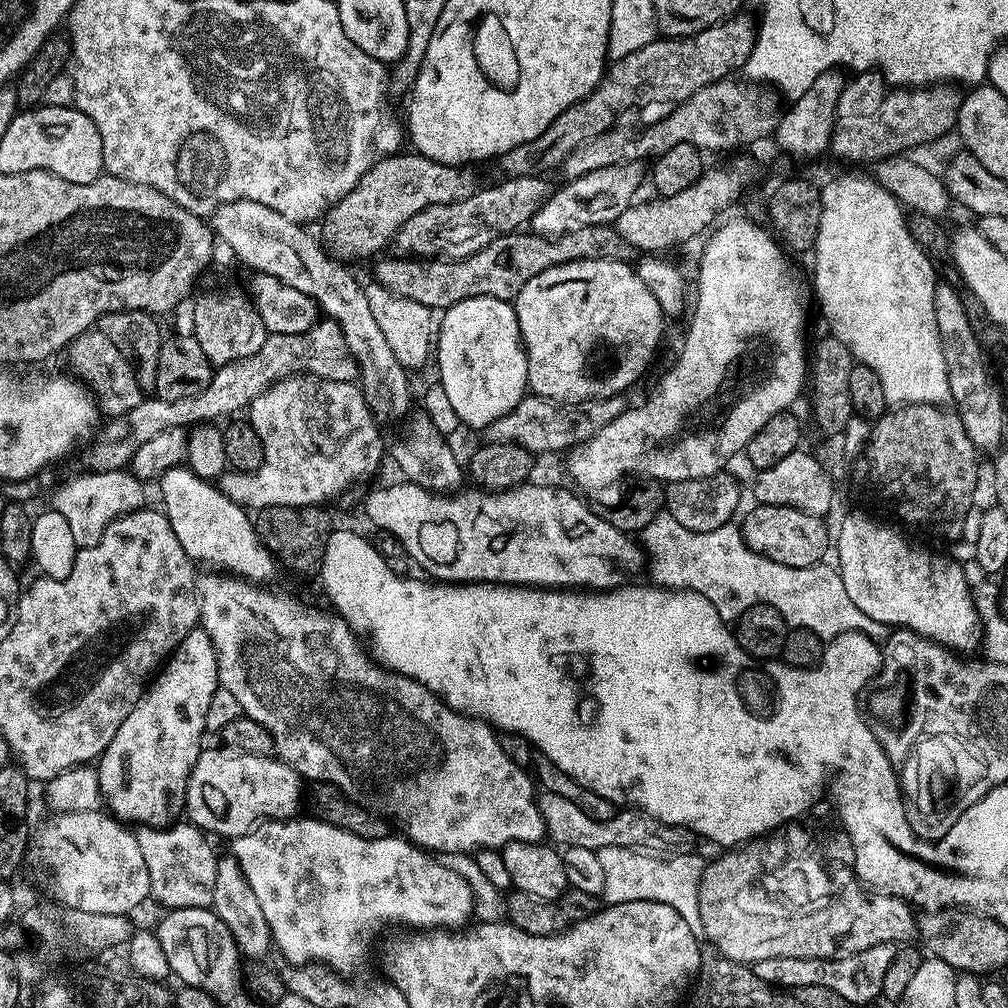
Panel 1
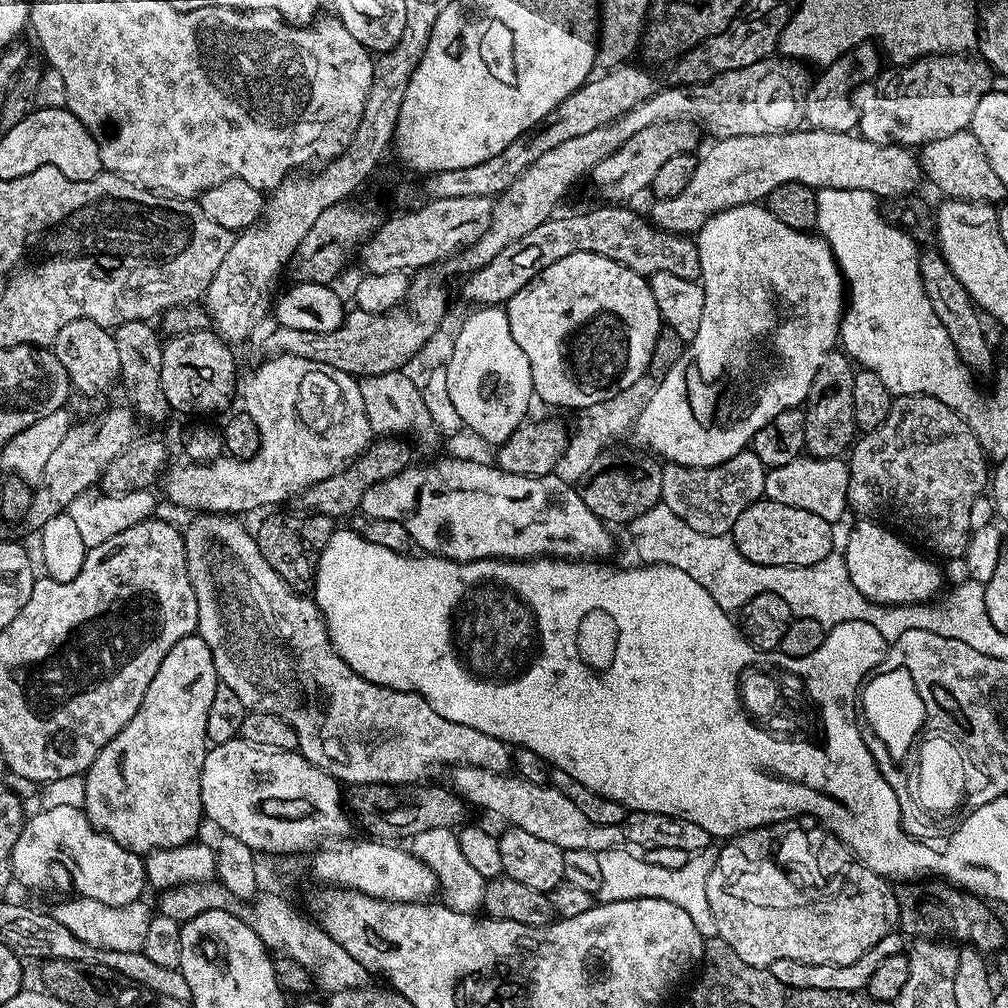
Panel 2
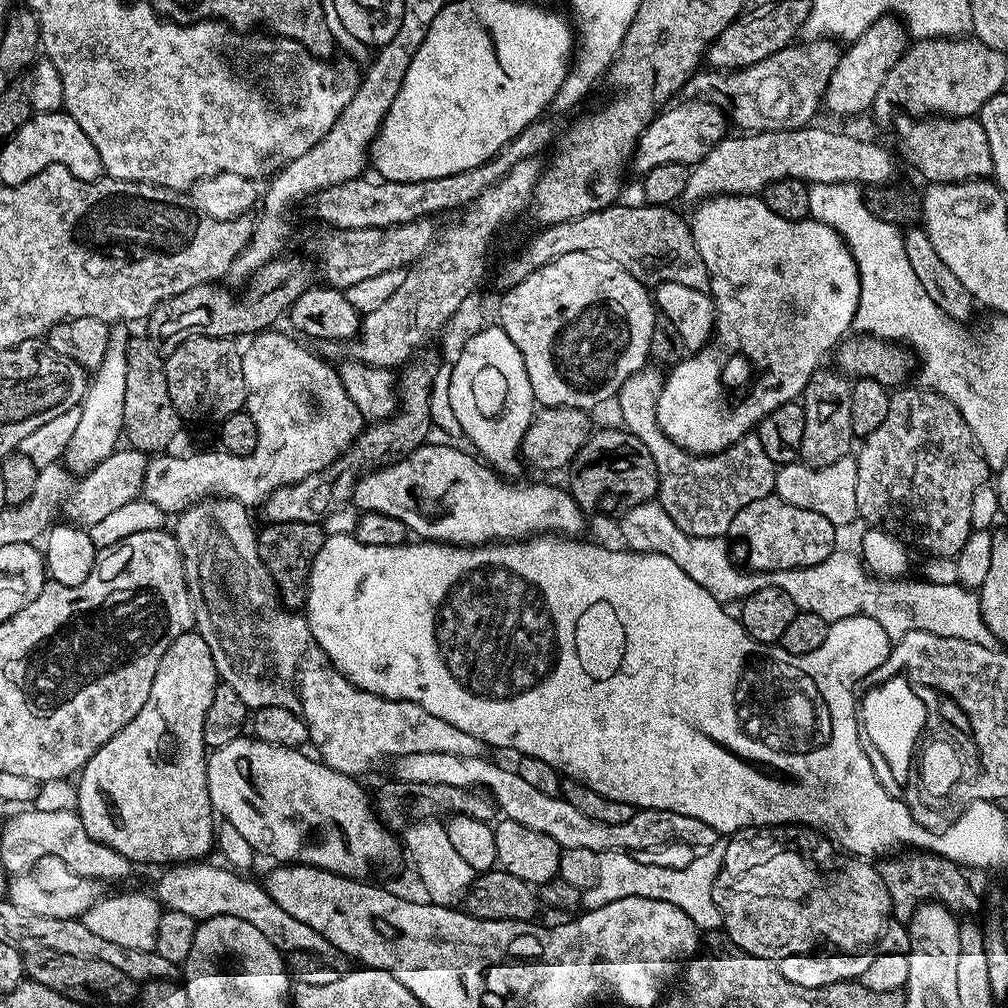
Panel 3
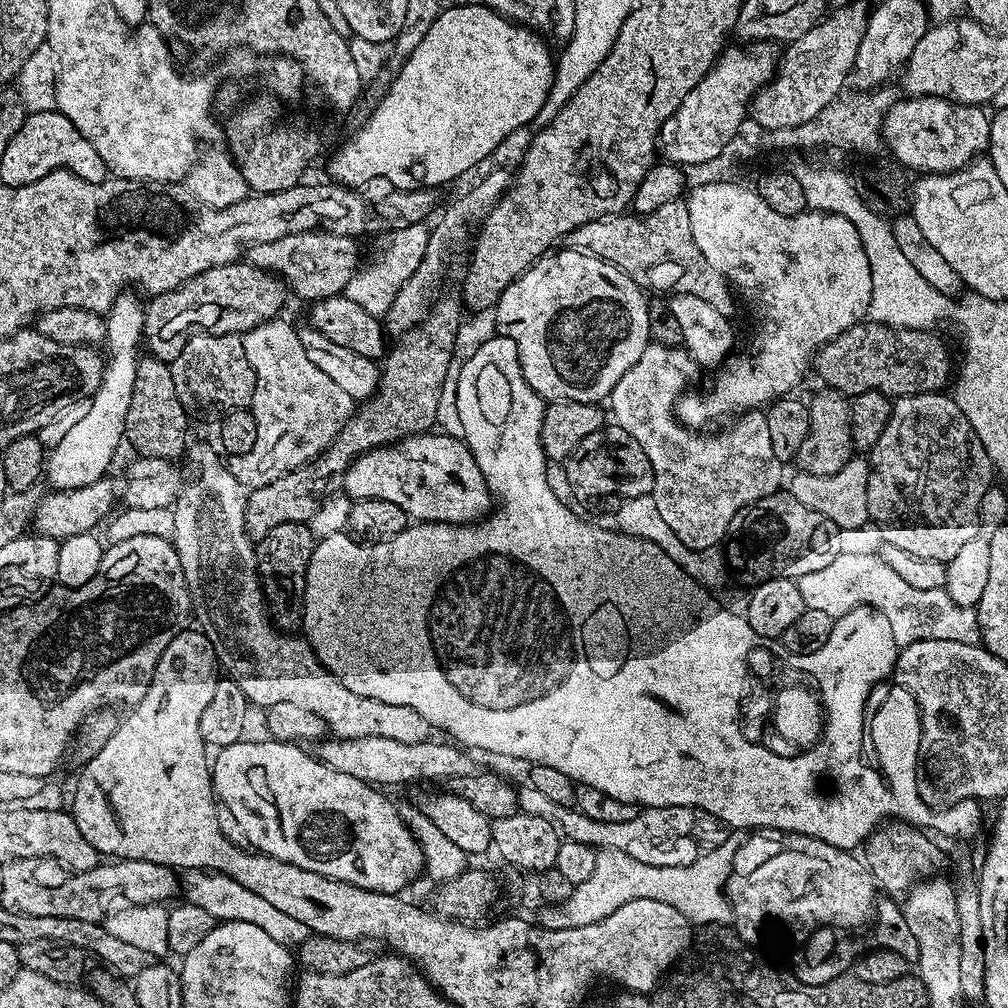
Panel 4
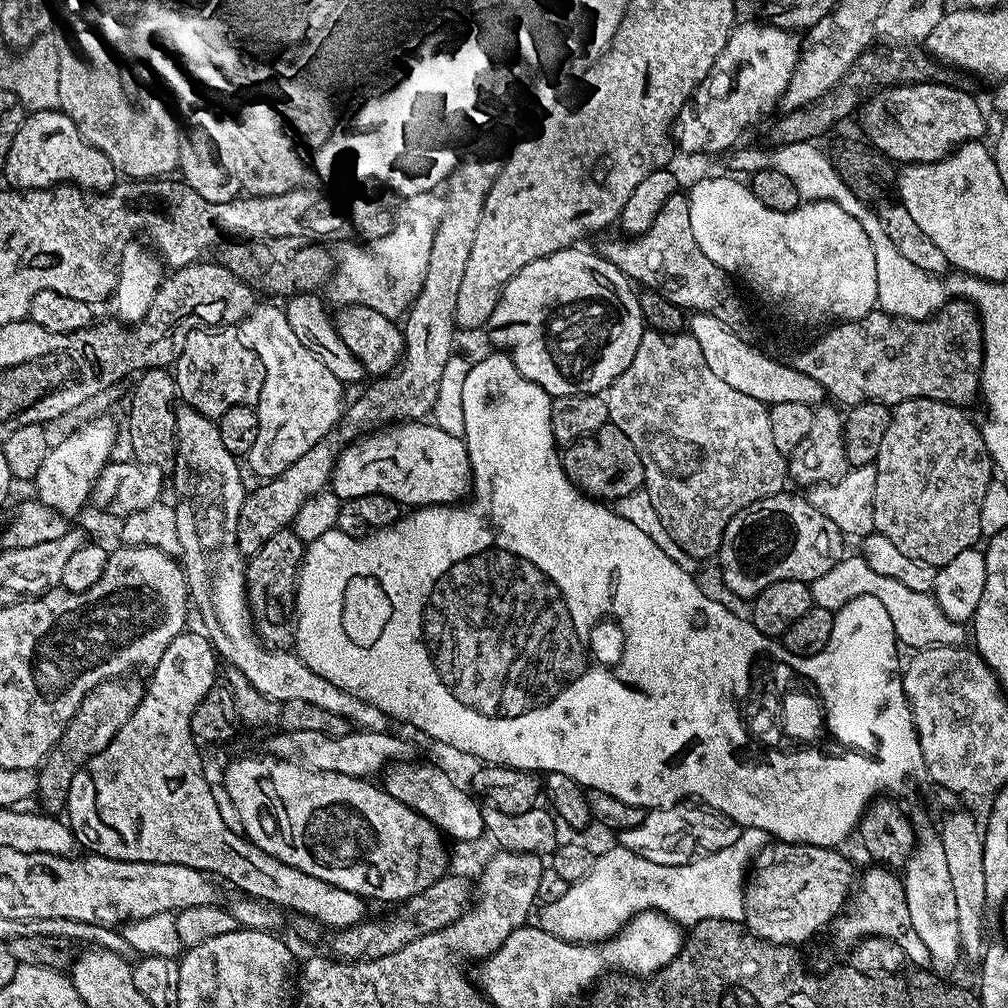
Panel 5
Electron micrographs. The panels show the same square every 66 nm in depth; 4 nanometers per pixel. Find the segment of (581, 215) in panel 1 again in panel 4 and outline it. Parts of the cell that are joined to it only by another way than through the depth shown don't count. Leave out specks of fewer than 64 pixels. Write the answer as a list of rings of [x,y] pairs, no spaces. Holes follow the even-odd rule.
[[[769,41],[736,46],[728,46],[721,51],[711,71],[679,104],[672,119],[674,136],[665,135],[662,140],[662,154],[669,163],[686,167],[707,162],[719,155],[747,117],[753,97],[775,79],[780,57],[775,43]]]

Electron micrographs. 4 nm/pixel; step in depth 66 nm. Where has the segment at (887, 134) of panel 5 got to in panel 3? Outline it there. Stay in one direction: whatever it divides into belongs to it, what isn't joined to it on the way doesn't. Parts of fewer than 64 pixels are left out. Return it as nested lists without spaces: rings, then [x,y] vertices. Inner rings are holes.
[[[900,114],[897,117],[896,136],[900,139],[900,152],[910,167],[917,168],[928,179],[929,185],[964,184],[968,180],[979,180],[992,176],[990,142],[986,138],[986,130],[980,125],[976,116],[947,117],[928,114],[923,118],[913,118],[908,114]]]

